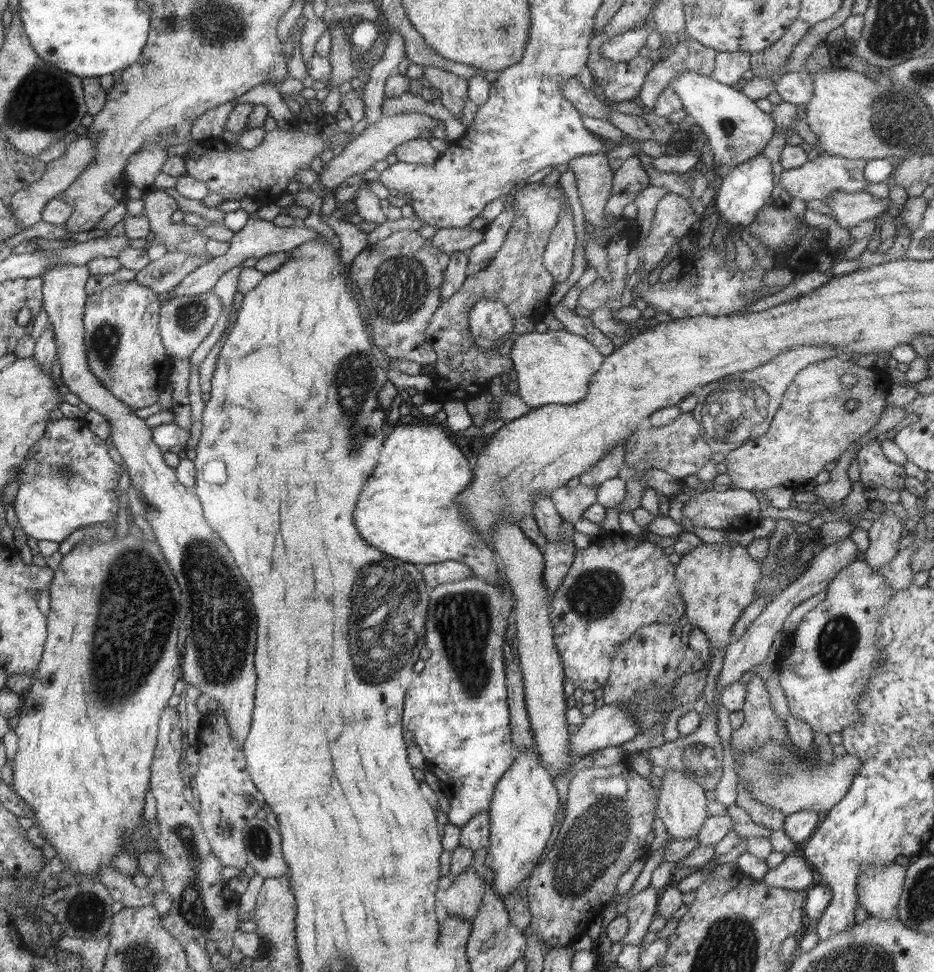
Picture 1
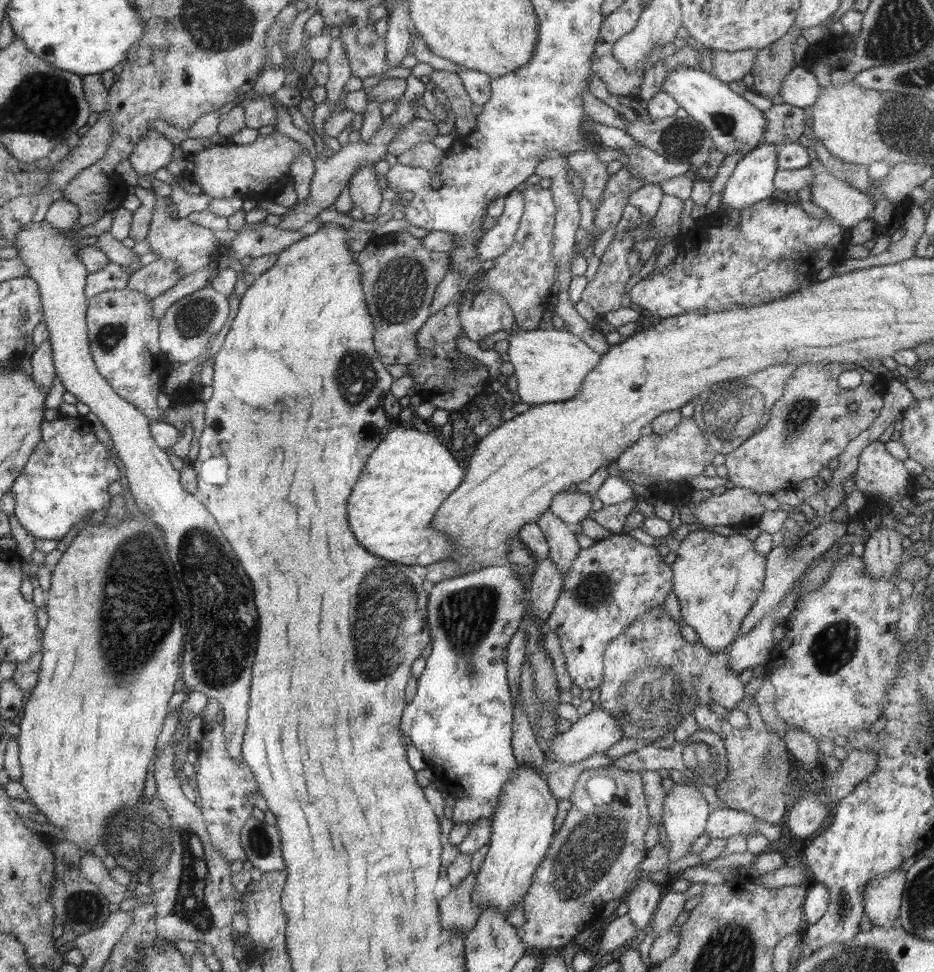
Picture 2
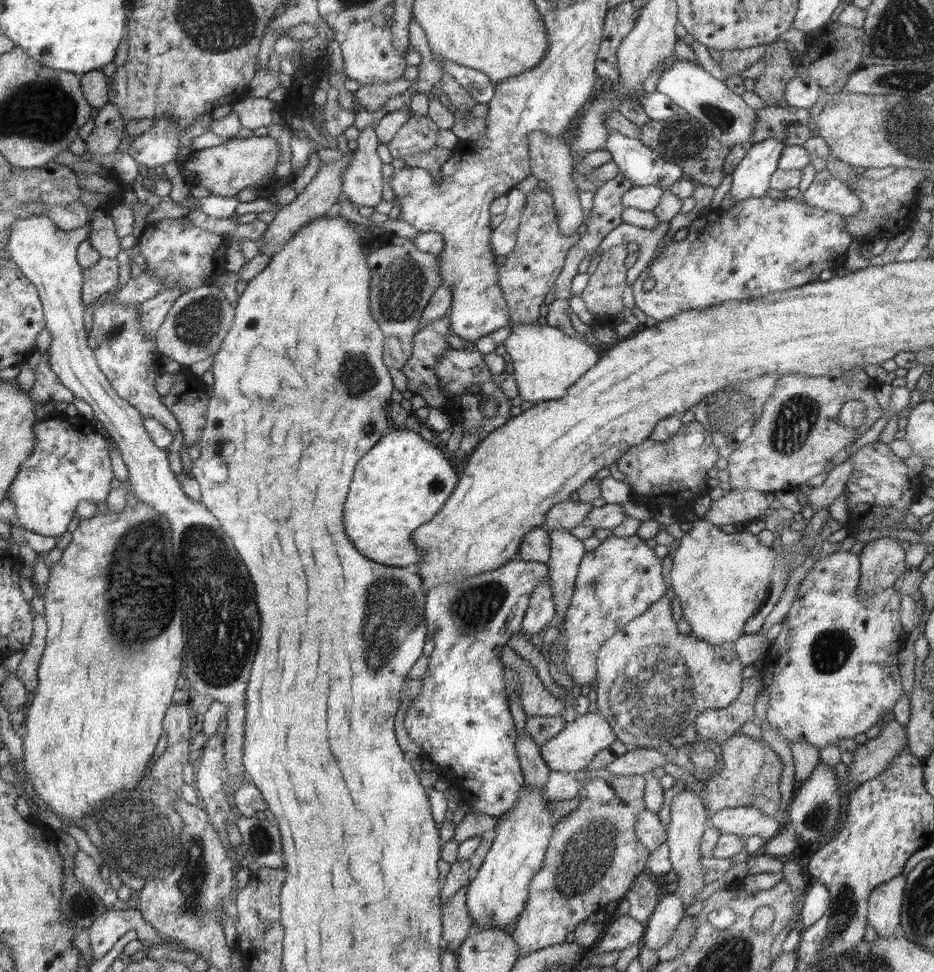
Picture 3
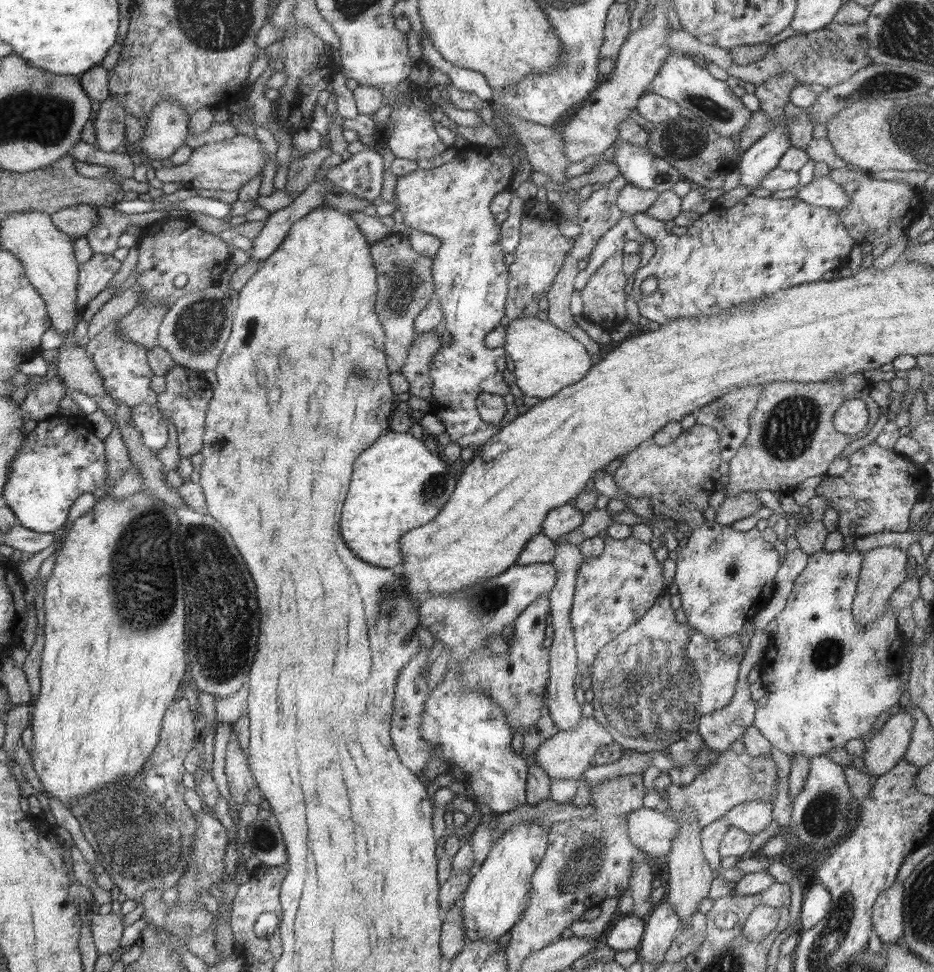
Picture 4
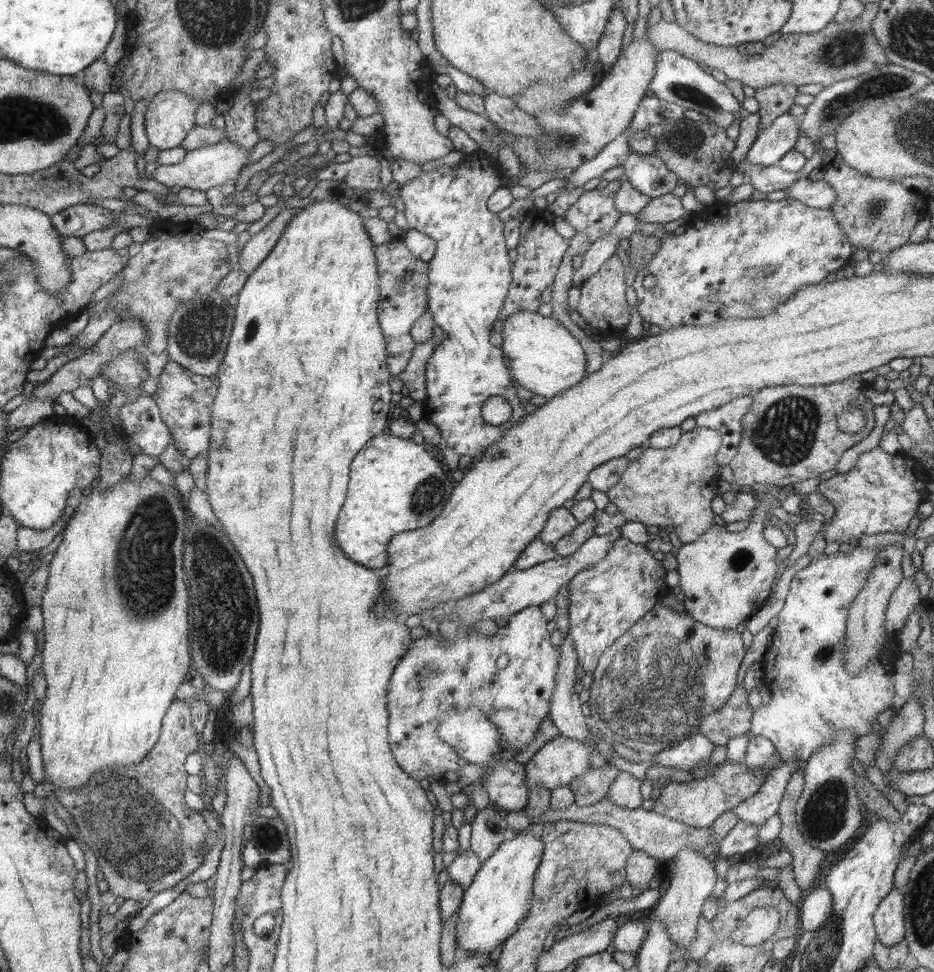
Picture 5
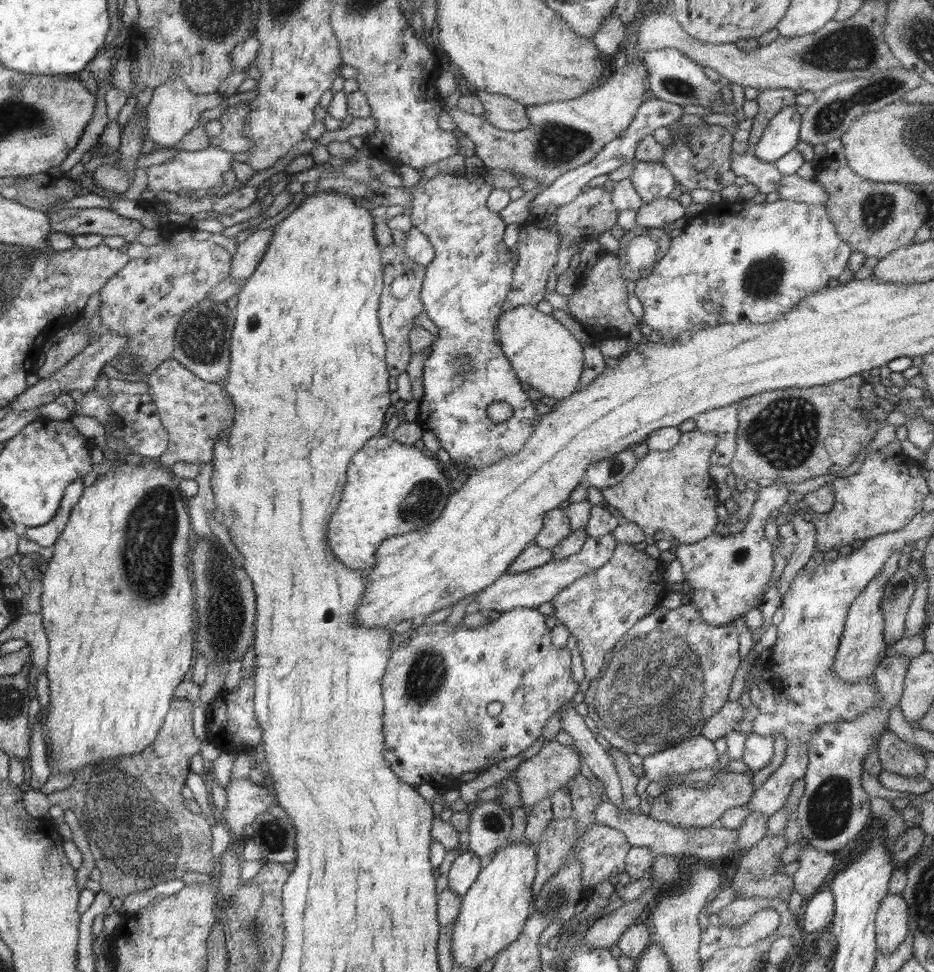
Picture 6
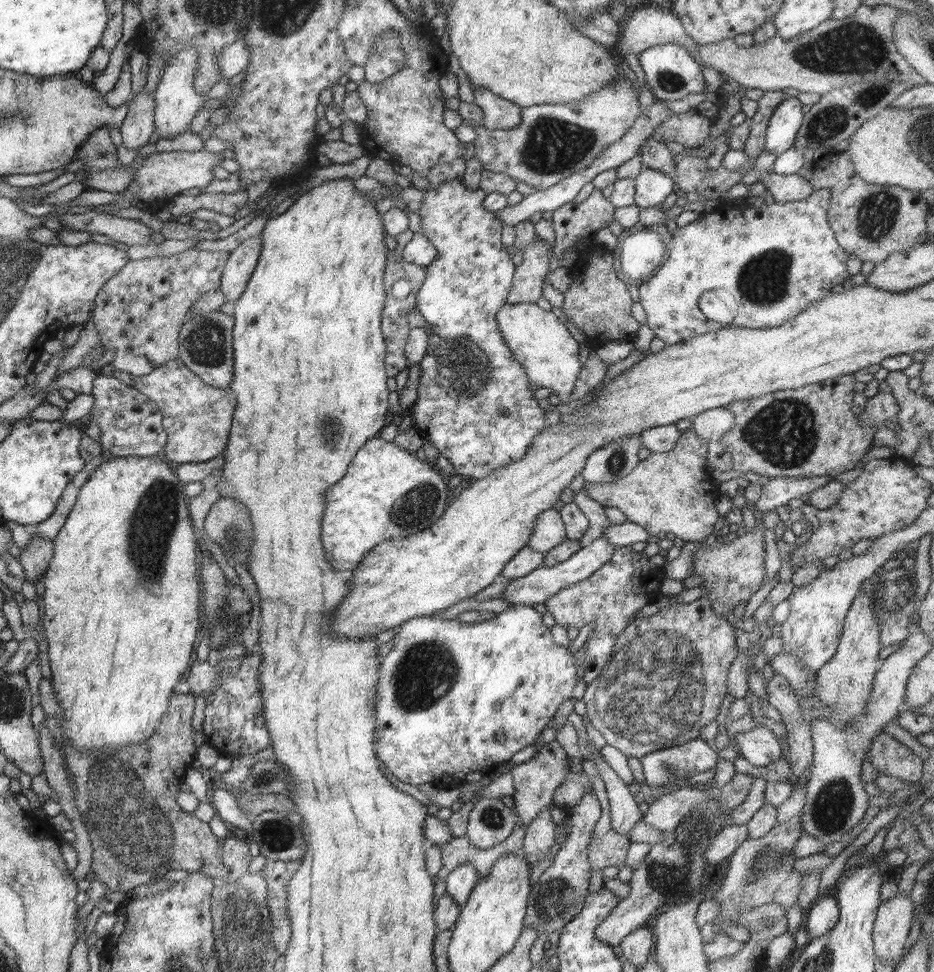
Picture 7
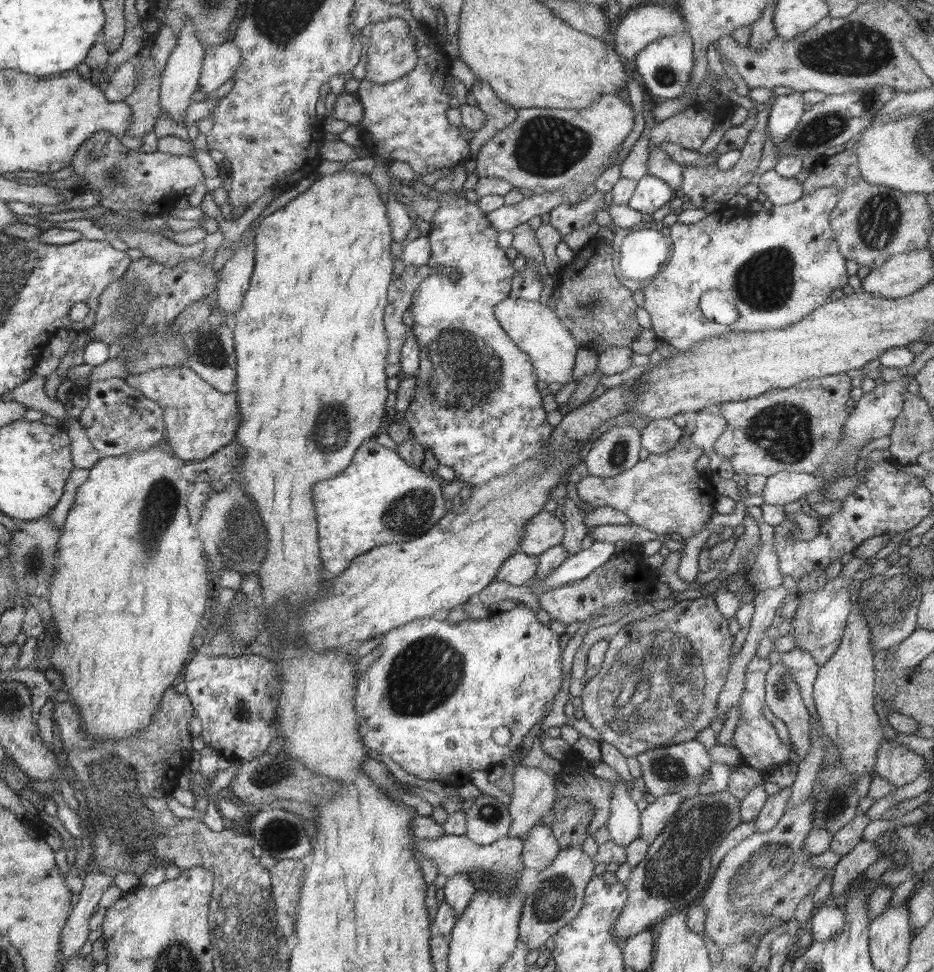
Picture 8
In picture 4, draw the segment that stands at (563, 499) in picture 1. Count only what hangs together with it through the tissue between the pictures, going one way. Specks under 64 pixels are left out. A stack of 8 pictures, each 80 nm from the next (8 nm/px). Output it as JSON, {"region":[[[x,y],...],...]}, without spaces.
{"region":[[[558,505],[546,515],[542,525],[542,533],[554,541],[558,541],[562,535],[578,528],[583,521],[585,513],[578,511],[574,506]]]}

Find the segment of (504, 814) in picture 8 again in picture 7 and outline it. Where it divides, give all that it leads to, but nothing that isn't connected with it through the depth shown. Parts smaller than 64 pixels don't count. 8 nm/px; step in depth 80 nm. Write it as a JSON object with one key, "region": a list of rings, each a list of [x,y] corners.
{"region":[[[480,796],[474,800],[465,836],[474,846],[490,849],[508,838],[515,825],[508,800]]]}

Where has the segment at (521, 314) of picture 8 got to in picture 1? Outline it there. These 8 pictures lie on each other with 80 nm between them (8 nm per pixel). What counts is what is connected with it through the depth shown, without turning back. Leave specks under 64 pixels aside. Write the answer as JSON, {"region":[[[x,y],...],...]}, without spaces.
{"region":[[[566,329],[516,334],[507,352],[516,370],[518,394],[532,409],[549,404],[573,405],[582,401],[590,378],[598,372],[605,359],[592,343]]]}

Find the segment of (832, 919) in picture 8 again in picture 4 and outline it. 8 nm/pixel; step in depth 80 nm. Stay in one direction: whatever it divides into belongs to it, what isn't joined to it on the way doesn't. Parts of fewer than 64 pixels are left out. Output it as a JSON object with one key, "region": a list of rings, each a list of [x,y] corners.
{"region":[[[818,882],[812,884],[808,892],[806,892],[804,900],[802,900],[802,912],[800,912],[800,918],[798,919],[801,931],[810,930],[818,925],[818,922],[822,922],[831,907],[829,890]]]}

